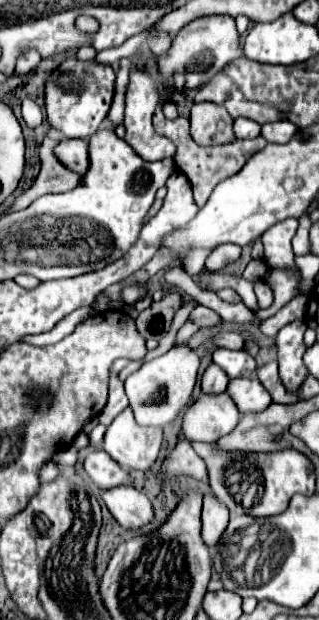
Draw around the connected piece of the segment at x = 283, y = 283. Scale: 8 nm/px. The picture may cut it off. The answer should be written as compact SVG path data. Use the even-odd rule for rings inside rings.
M273 269L267 277L267 283L275 295L275 301L273 305L266 310L259 310L255 312L257 319L265 320L275 313L279 307L283 307L285 303L289 303L293 297L295 297L295 289L297 289L297 283L299 283L299 275L295 275L293 271L279 271L279 269Z

